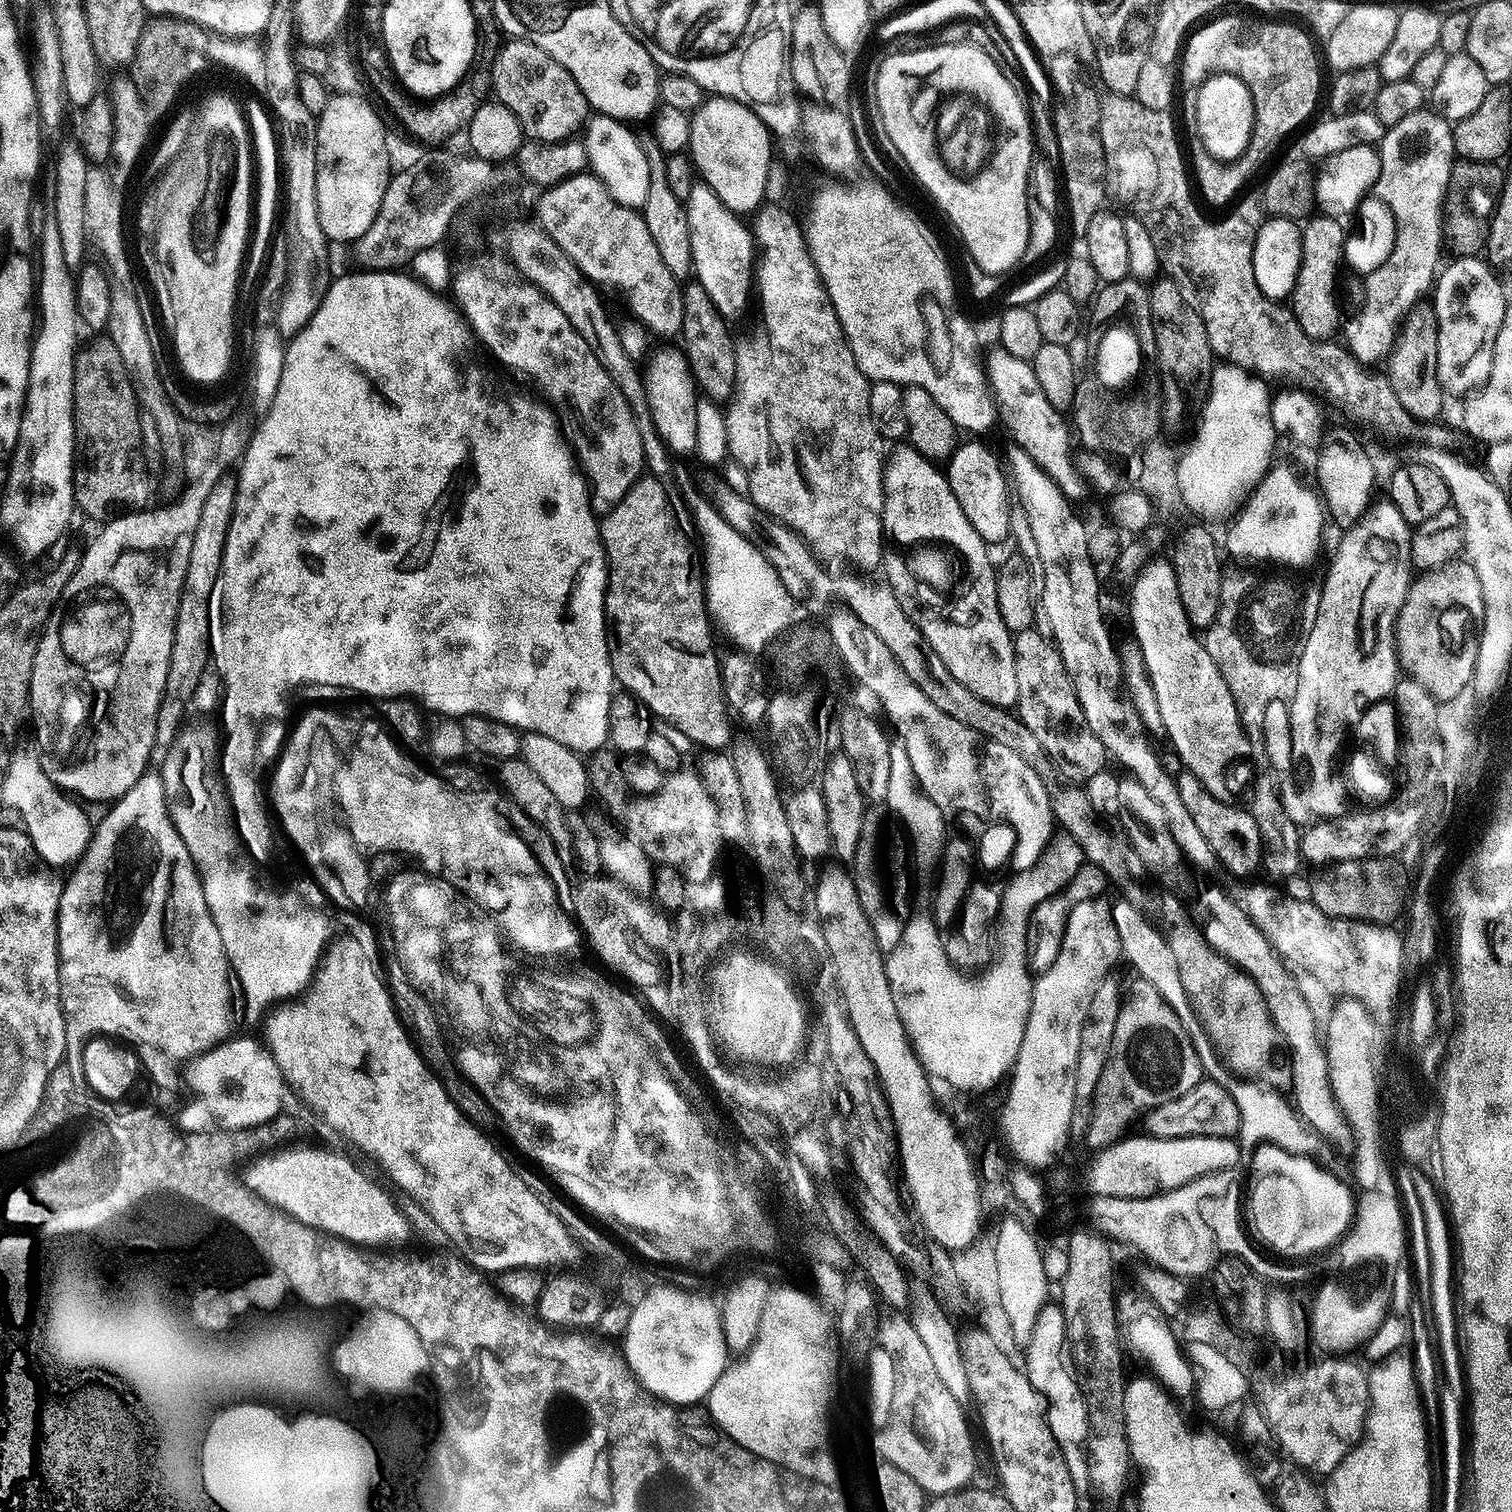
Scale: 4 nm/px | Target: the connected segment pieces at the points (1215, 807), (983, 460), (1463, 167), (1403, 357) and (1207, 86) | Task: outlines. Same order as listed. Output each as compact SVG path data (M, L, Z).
M1185 773L1184 778L1180 778L1178 782L1179 796L1186 810L1190 813L1197 823L1198 830L1202 836L1209 842L1211 849L1216 854L1219 865L1236 875L1244 876L1240 878L1248 878L1256 868L1261 867L1263 857L1263 844L1261 842L1261 834L1258 830L1258 824L1254 822L1254 818L1249 809L1238 808L1235 803L1226 803L1211 796L1205 788L1198 782L1196 776L1191 773Z
M978 442L961 443L947 461L946 475L959 506L974 530L989 544L1006 540L1009 537L1009 508L1012 502L1008 478L999 457Z
M1457 159L1452 165L1452 173L1450 174L1450 182L1448 183L1448 193L1444 196L1444 226L1442 229L1442 240L1453 253L1453 257L1459 258L1462 256L1480 256L1485 251L1488 242L1488 221L1491 220L1493 212L1496 211L1496 201L1500 199L1500 191L1504 188L1505 169L1500 169L1501 165L1496 162L1478 162L1477 160L1461 160Z
M1431 303L1415 304L1396 329L1396 341L1386 357L1386 375L1392 383L1398 402L1410 415L1421 422L1432 422L1437 419L1440 407L1444 404L1446 393L1440 387L1440 379L1436 377L1438 370L1438 318L1436 309Z
M1212 76L1203 81L1195 92L1197 134L1206 150L1218 160L1236 160L1248 148L1252 127L1256 124L1250 90L1236 76Z

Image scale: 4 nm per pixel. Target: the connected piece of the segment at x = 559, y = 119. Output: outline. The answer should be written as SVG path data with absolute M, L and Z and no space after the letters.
M509 39L507 43L501 47L500 51L497 52L496 61L492 63L492 92L494 93L495 99L499 100L501 104L505 104L507 108L514 110L514 118L518 118L518 122L522 126L525 137L527 137L528 140L541 140L544 144L559 144L561 140L575 137L577 133L585 127L586 121L590 116L588 103L582 94L582 90L578 86L578 82L574 82L572 75L570 75L570 73L558 62L554 62L554 58L550 58L550 54L546 54L546 50L534 46L528 40Z

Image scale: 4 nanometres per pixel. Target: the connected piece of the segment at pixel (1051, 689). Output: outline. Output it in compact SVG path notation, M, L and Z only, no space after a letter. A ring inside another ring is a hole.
M1030 627L1015 633L1013 644L1015 646L1015 677L1018 683L1018 698L1016 699L1016 714L1024 725L1029 727L1034 738L1038 739L1046 754L1052 760L1057 771L1063 779L1073 783L1085 783L1094 777L1108 762L1108 755L1097 735L1090 730L1090 724L1078 702L1072 679L1069 678L1065 663L1062 662L1060 651L1055 643L1037 627Z

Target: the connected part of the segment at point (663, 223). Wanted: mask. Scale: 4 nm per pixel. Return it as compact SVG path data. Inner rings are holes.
M650 130L639 135L639 145L650 169L650 189L640 213L646 226L649 227L654 243L657 244L662 262L665 262L666 268L670 270L673 277L682 280L686 278L684 277L686 274L691 273L692 269L692 251L690 250L689 223L686 221L686 212L683 203L670 191L670 184L666 181L666 156Z

